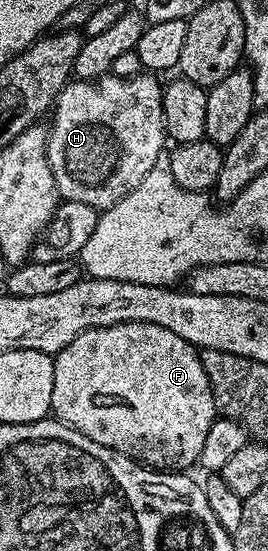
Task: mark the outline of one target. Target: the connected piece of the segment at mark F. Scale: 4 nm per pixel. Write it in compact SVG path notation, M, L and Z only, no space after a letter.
M121 322L80 332L80 336L76 336L76 340L72 340L72 344L68 344L60 353L54 355L50 409L57 421L63 422L65 426L70 426L73 430L79 430L84 436L88 436L88 440L92 440L96 444L104 444L104 448L112 448L116 452L142 463L143 466L159 472L182 472L190 468L186 466L195 465L204 448L208 428L212 428L216 417L212 388L208 376L204 372L201 353L180 336L176 336L176 332L168 332L168 328L160 328L160 324L151 322Z

